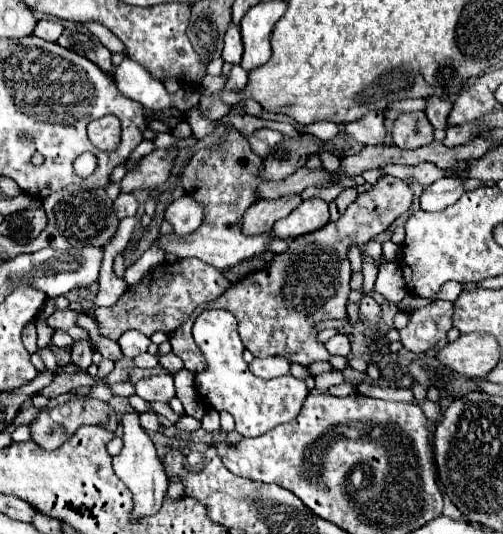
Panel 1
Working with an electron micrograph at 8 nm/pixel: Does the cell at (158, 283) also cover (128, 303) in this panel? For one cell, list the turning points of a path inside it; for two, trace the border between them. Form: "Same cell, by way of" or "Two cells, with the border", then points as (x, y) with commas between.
Same cell, by way of (154, 293)

